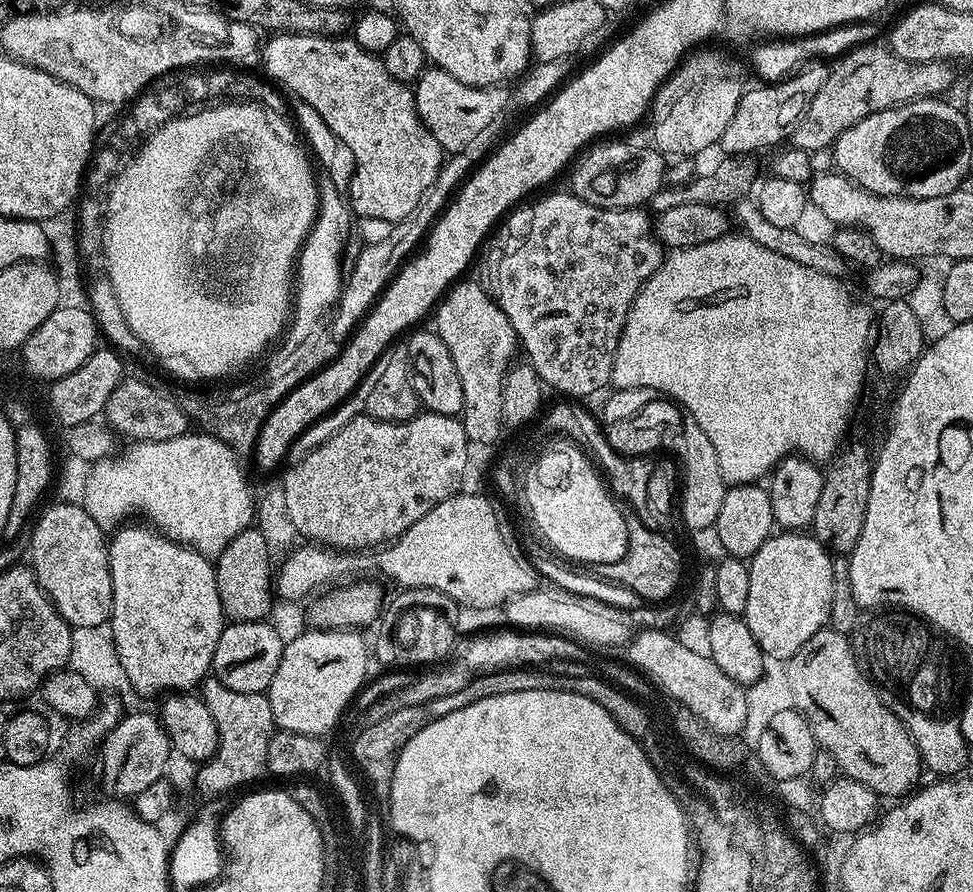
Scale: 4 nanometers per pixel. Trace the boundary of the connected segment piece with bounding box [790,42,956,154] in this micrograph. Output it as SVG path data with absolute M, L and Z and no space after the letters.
M869 42L853 48L831 65L826 82L810 102L810 106L792 128L791 147L817 154L823 148L831 149L846 129L862 122L870 114L887 108L909 104L915 100L930 100L945 95L944 91L955 82L953 65L948 62L910 62L893 54L891 47L879 48Z

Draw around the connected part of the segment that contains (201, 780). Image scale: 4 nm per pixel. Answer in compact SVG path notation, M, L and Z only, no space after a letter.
M214 678L203 681L202 699L214 716L218 730L216 753L209 760L199 765L200 773L196 776L196 784L204 792L224 794L231 788L240 788L260 775L265 775L268 767L268 751L270 738L276 728L274 714L270 710L270 702L265 693L238 694L238 690L230 690L230 686L222 686Z

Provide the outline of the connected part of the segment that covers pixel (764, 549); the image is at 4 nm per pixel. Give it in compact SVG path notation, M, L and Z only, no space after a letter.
M804 530L777 531L747 561L750 591L742 619L769 661L788 661L829 623L834 594L833 563L829 549Z

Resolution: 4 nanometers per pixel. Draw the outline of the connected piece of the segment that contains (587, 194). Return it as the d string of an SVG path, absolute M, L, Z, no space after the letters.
M608 142L593 143L571 165L571 192L582 198L582 202L590 202L599 208L639 208L647 205L652 195L666 184L664 153L647 143L646 145L604 143Z

